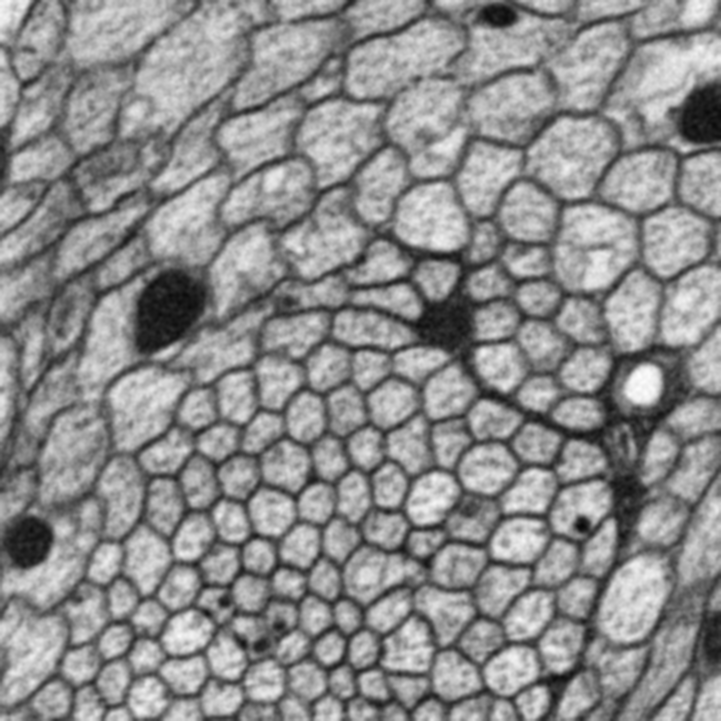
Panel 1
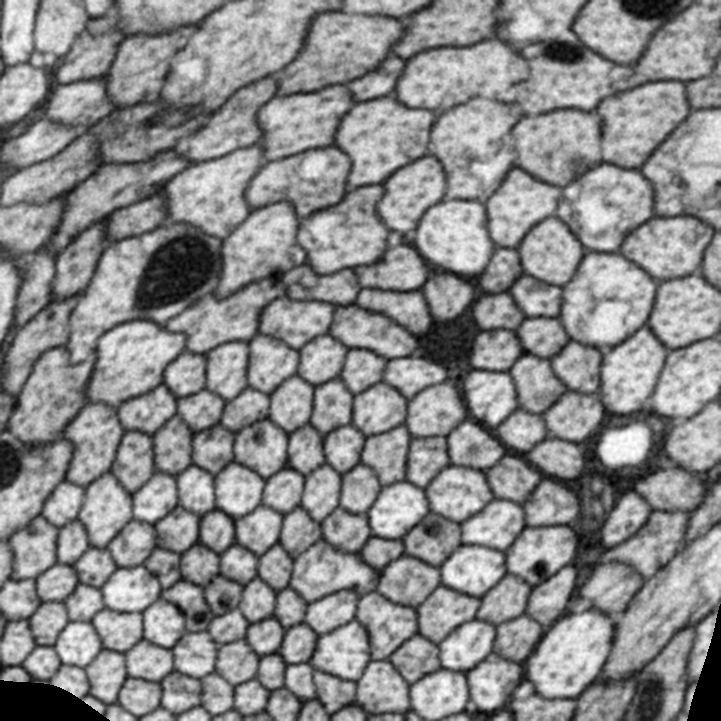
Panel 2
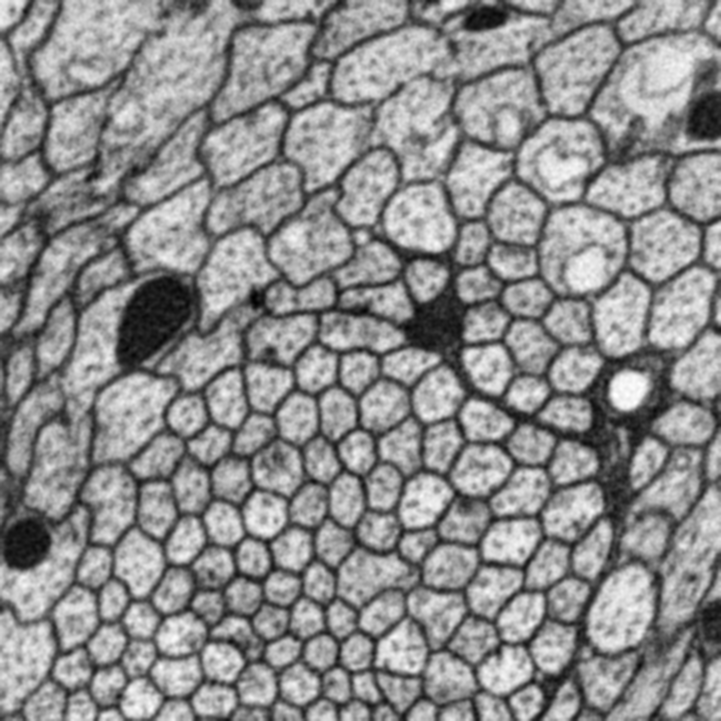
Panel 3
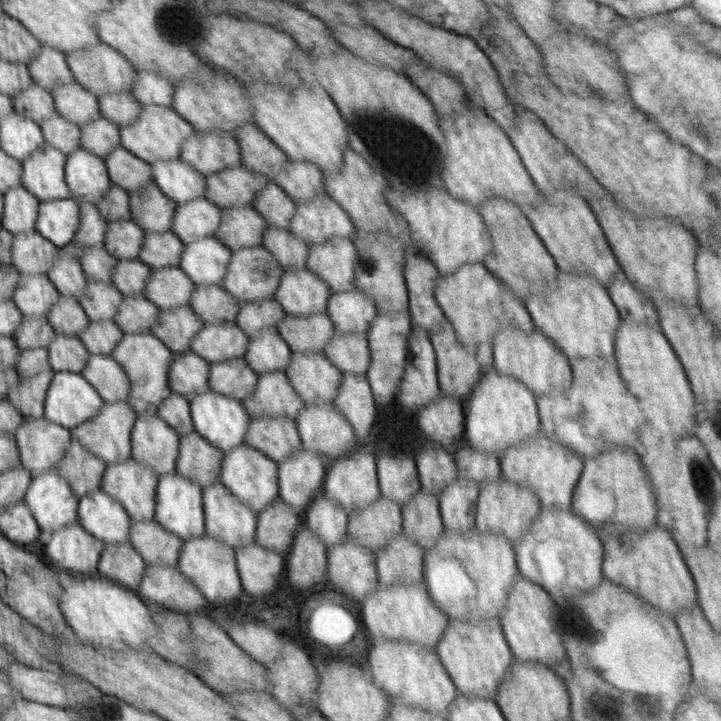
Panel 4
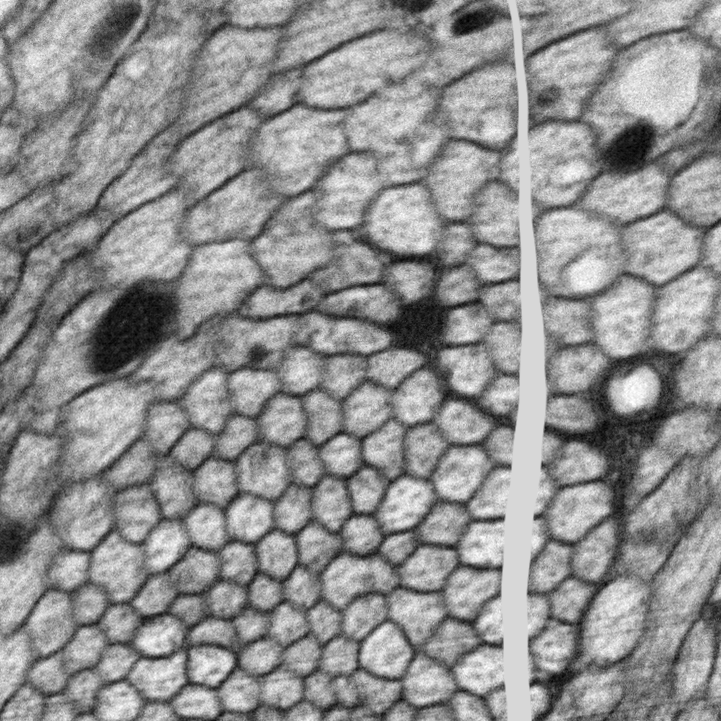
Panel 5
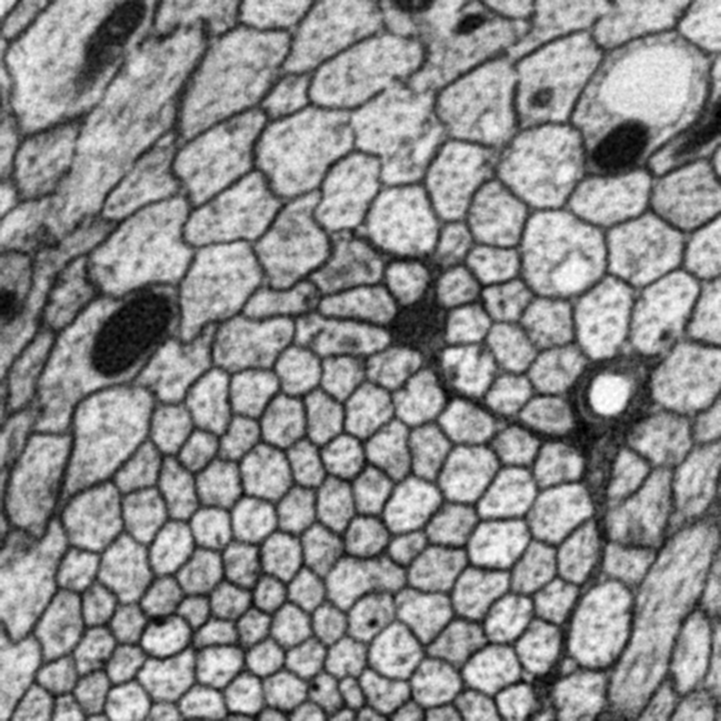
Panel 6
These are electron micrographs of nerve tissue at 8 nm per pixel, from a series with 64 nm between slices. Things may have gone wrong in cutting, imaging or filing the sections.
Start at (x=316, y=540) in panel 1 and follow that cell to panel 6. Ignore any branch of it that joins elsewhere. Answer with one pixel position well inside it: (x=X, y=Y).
(x=281, y=556)

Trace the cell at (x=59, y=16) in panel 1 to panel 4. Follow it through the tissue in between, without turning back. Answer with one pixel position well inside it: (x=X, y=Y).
(x=708, y=36)

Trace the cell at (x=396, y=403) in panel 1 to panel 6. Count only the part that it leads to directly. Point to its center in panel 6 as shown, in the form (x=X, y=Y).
(x=370, y=407)

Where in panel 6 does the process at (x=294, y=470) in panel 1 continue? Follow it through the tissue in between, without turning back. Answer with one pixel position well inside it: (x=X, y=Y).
(x=265, y=472)

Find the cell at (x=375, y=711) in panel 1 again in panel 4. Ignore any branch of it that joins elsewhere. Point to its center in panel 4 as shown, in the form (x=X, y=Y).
(x=2, y=351)

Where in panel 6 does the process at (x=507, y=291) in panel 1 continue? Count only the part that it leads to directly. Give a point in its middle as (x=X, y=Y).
(x=458, y=286)

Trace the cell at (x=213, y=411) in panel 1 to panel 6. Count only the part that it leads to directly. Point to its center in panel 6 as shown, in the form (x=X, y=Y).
(x=171, y=427)

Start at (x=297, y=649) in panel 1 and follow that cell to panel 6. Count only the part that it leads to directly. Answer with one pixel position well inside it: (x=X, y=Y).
(x=265, y=658)

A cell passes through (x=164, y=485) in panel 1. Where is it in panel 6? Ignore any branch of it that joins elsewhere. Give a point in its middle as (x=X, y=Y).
(x=144, y=512)

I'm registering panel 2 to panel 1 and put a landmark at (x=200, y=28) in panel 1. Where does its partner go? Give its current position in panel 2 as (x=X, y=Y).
(x=275, y=1)

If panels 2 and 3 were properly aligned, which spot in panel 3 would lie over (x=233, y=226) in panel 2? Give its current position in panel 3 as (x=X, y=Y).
(x=207, y=256)

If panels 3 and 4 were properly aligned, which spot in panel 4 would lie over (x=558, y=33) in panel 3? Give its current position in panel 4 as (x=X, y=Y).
(x=688, y=558)

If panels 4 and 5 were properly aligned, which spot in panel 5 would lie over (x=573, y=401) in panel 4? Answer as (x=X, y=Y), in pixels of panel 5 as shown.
(x=395, y=148)

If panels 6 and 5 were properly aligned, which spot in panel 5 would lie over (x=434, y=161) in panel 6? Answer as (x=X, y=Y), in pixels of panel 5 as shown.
(x=430, y=161)

